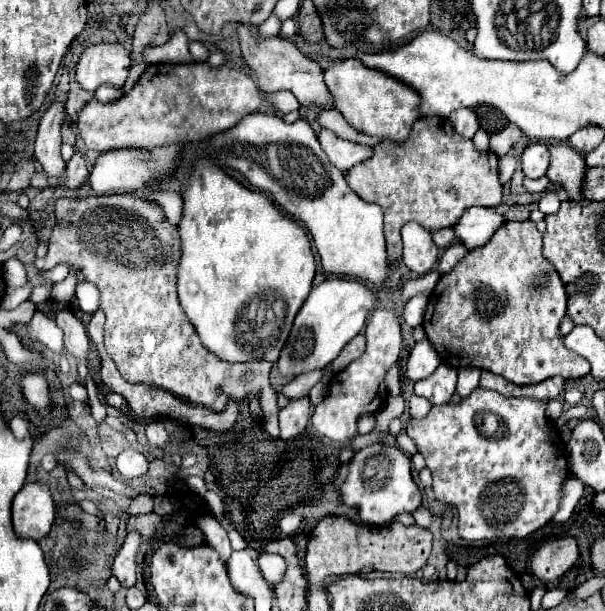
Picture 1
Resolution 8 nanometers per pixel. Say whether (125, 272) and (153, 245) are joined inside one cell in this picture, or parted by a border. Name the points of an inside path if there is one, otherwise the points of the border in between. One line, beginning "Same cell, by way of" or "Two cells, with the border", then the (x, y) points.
Same cell, by way of (141, 265)

